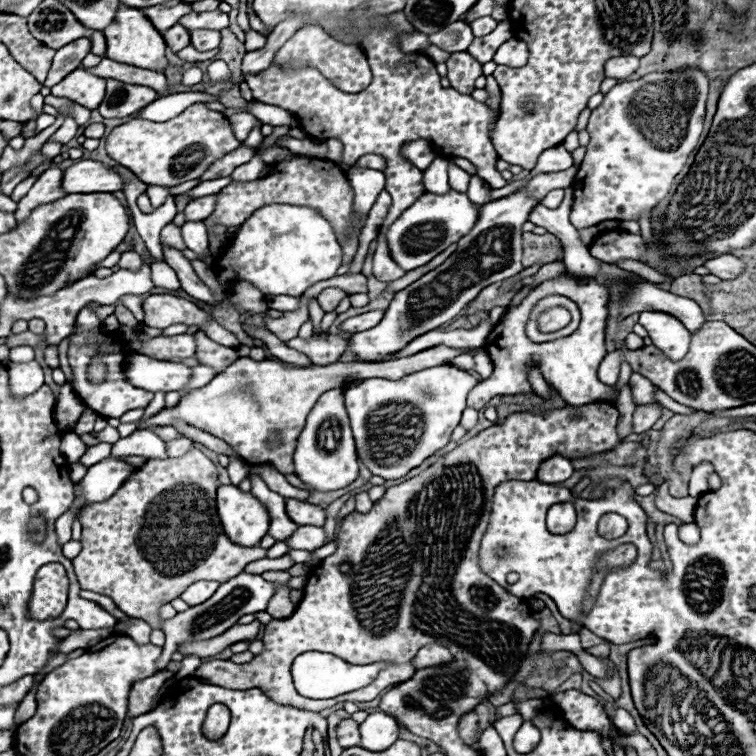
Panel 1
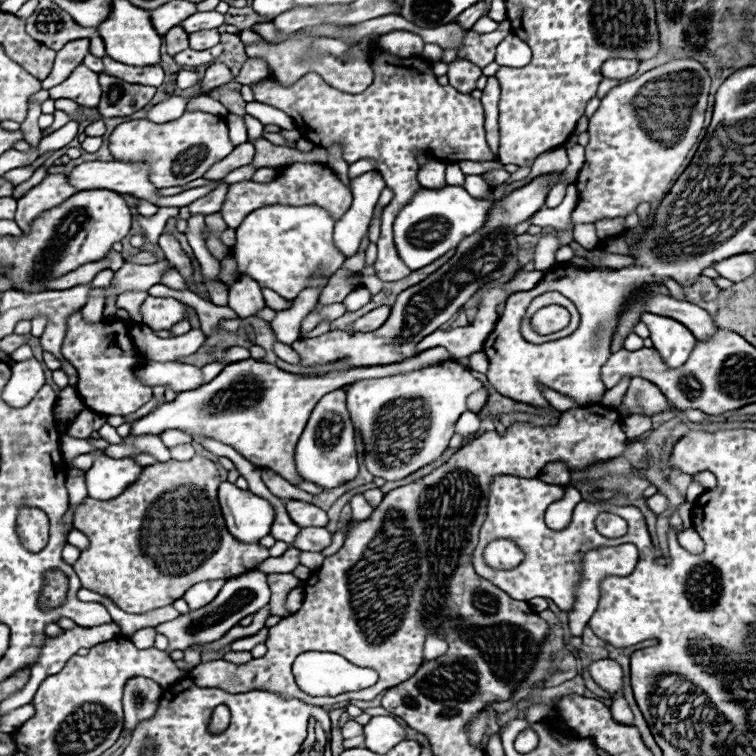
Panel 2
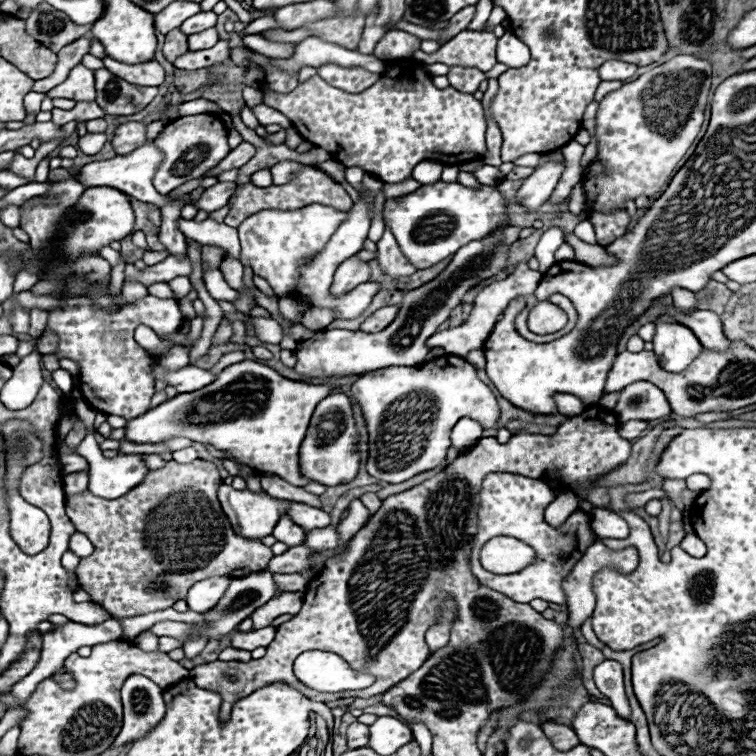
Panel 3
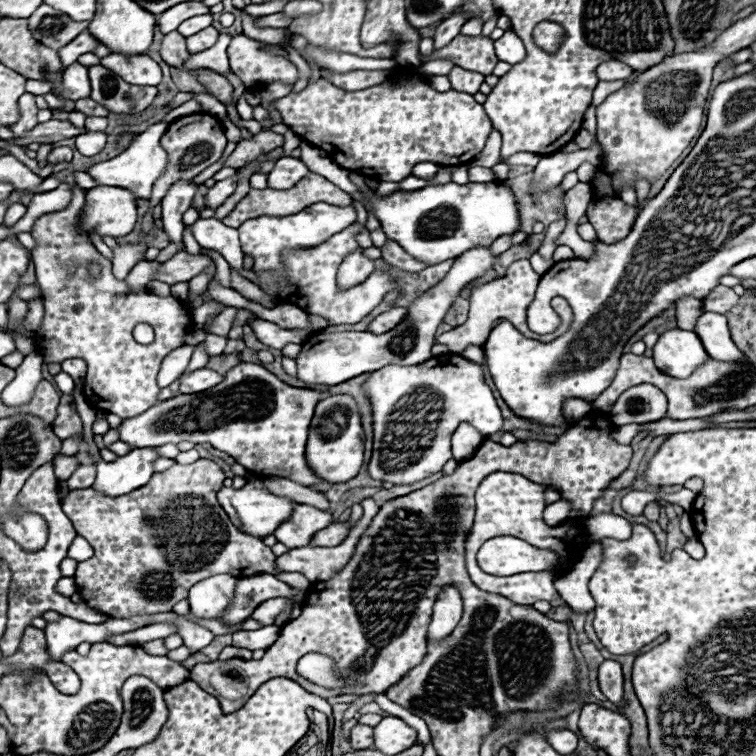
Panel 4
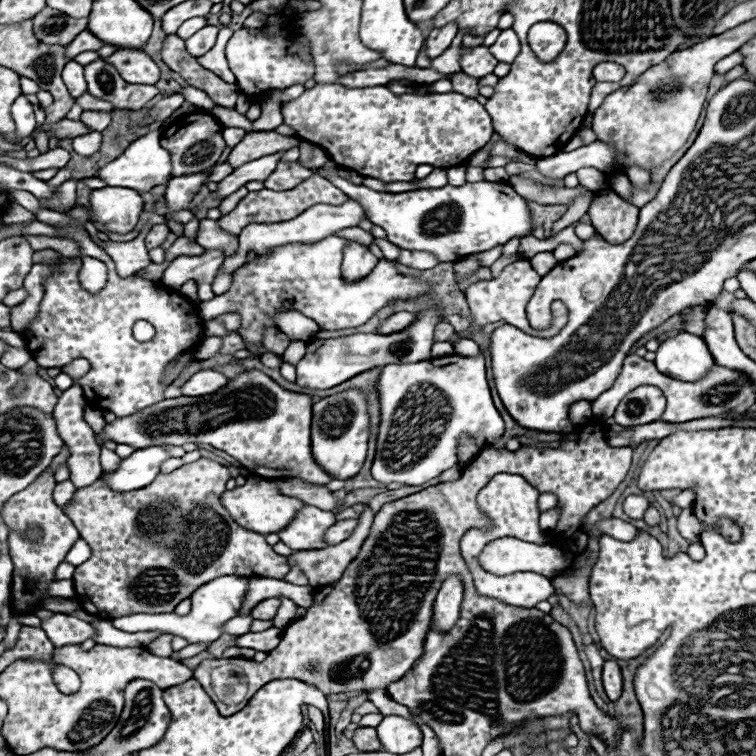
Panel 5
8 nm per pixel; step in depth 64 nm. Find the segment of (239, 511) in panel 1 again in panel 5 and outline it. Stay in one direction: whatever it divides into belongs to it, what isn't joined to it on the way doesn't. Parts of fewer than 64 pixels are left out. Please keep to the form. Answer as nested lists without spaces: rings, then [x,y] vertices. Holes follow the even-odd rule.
[[[250,474],[244,486],[234,488],[234,490],[226,490],[220,496],[220,502],[230,512],[230,516],[234,518],[236,524],[240,524],[246,530],[258,532],[258,534],[280,532],[280,528],[284,528],[284,524],[288,524],[288,520],[292,520],[292,516],[304,506],[304,502],[276,492],[276,480],[266,480],[256,474]]]

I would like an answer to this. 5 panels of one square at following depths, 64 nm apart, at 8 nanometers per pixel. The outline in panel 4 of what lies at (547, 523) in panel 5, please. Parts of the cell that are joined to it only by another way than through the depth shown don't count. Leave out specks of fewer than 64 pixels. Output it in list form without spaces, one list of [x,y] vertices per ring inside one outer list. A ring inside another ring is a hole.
[[[562,498],[562,500],[552,502],[552,504],[546,506],[544,522],[548,522],[550,526],[560,526],[562,522],[568,520],[568,514],[570,514],[570,502]]]

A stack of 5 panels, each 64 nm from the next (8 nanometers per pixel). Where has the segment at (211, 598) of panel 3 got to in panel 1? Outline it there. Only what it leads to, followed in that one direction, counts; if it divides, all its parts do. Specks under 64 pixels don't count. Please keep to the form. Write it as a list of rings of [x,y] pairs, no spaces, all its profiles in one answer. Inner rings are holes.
[[[200,580],[192,586],[186,588],[186,592],[182,594],[182,600],[188,604],[188,606],[196,606],[196,604],[202,604],[204,600],[208,600],[208,596],[212,596],[216,592],[220,584],[216,582],[210,582],[210,580]]]

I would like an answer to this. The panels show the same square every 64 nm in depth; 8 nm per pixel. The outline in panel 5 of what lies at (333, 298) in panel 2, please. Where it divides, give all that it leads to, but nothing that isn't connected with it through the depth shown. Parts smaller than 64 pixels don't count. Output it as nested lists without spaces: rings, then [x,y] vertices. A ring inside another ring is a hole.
[[[350,242],[344,250],[344,262],[342,262],[342,278],[346,282],[362,280],[372,272],[372,268],[378,264],[378,258],[370,254],[366,246],[360,246],[356,242]]]

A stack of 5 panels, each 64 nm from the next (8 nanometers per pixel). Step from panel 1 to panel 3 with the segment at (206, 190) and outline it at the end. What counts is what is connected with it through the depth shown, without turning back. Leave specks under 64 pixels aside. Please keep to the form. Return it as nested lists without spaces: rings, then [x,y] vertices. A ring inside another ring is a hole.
[[[150,142],[144,148],[138,148],[136,152],[128,154],[128,156],[116,156],[112,160],[100,160],[100,162],[110,162],[110,164],[102,164],[102,166],[82,166],[76,180],[84,186],[84,188],[96,188],[96,186],[108,186],[108,188],[116,188],[140,202],[148,202],[148,204],[156,204],[158,208],[166,206],[169,199],[162,194],[156,192],[156,188],[152,186],[152,176],[156,174],[156,168],[160,166],[160,160],[163,160],[164,154],[160,154],[160,150],[156,150]]]

